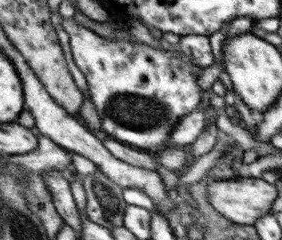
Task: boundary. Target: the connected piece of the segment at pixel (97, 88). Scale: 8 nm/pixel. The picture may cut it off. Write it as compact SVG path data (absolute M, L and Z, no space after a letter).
M73 16L62 18L61 26L68 34L72 60L88 85L88 95L99 116L101 134L105 139L112 138L128 147L152 152L156 146L163 146L177 122L186 114L193 113L194 108L198 108L198 104L202 102L202 88L196 84L196 76L192 70L195 64L182 53L156 50L133 40L100 38L76 24Z

